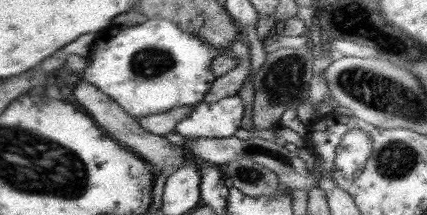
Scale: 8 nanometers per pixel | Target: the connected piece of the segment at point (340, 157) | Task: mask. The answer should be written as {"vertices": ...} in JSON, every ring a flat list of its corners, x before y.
{"vertices":[[354,128,342,137,335,165,349,180,361,174,372,153,372,138,363,130]]}

